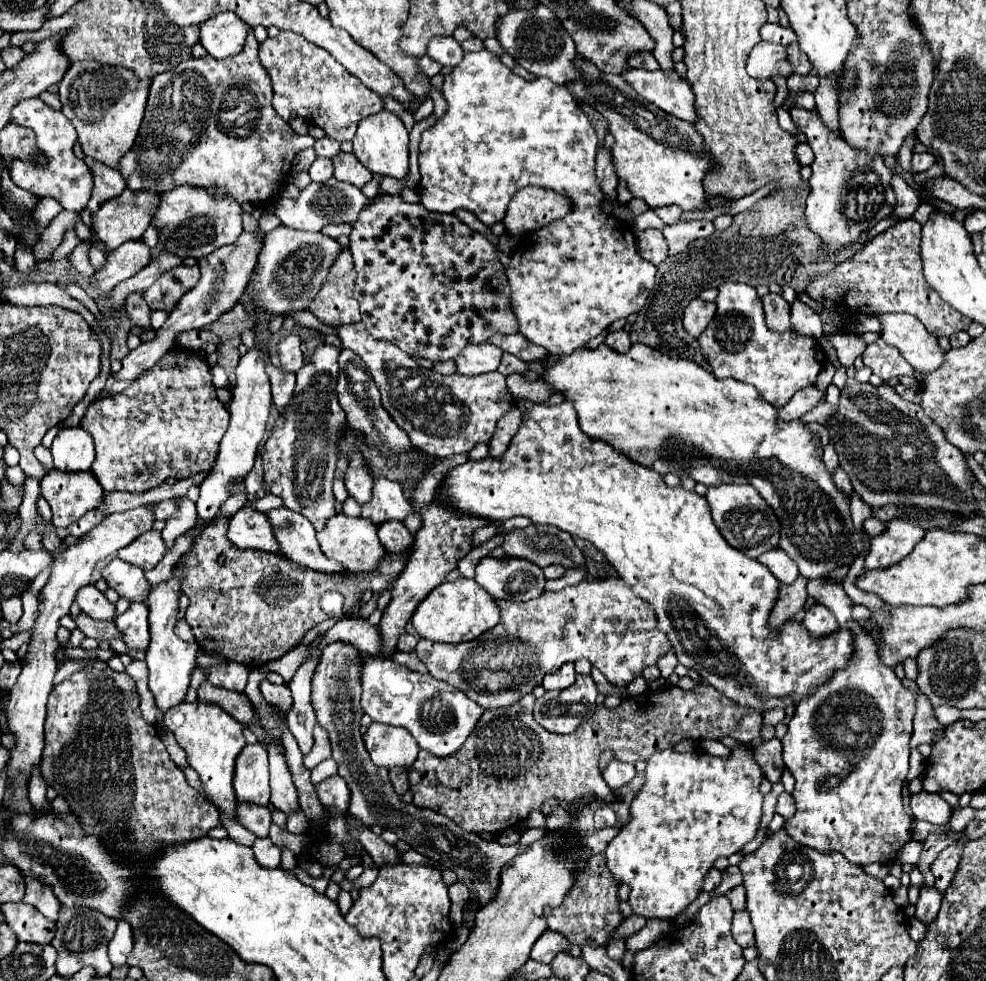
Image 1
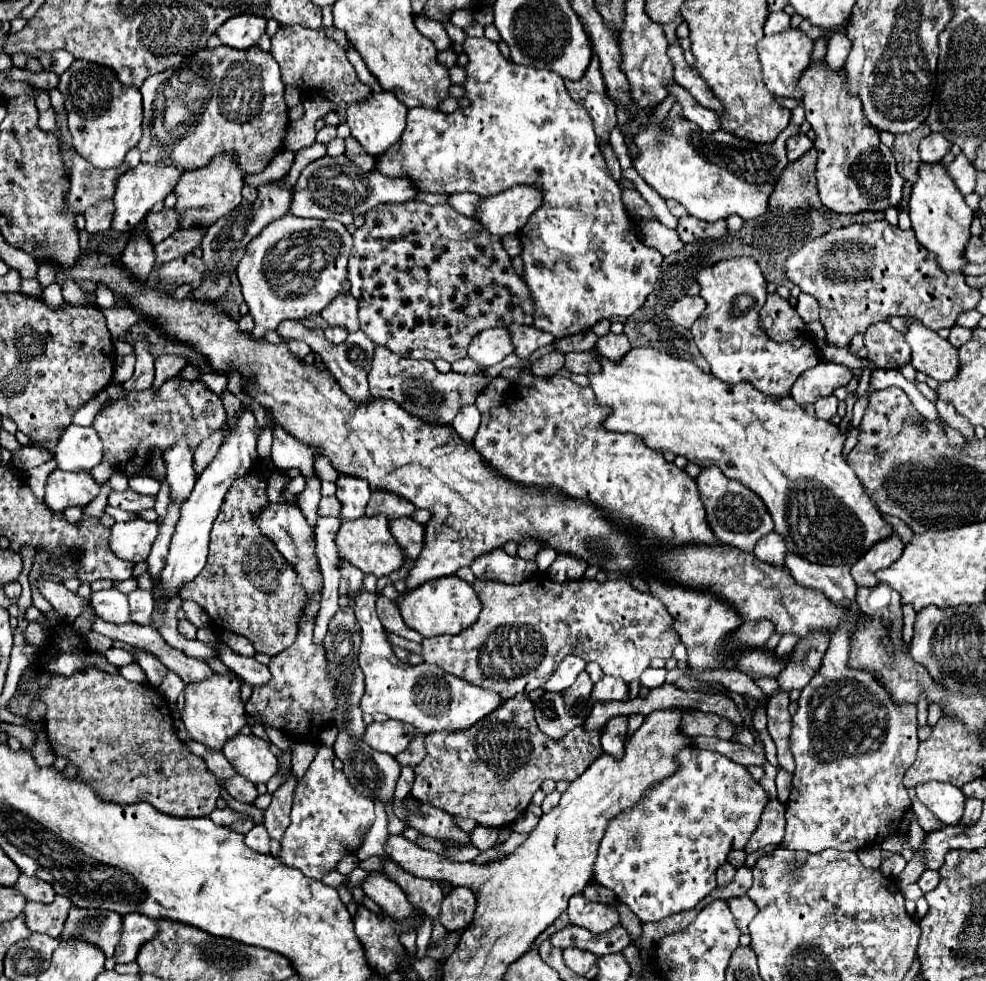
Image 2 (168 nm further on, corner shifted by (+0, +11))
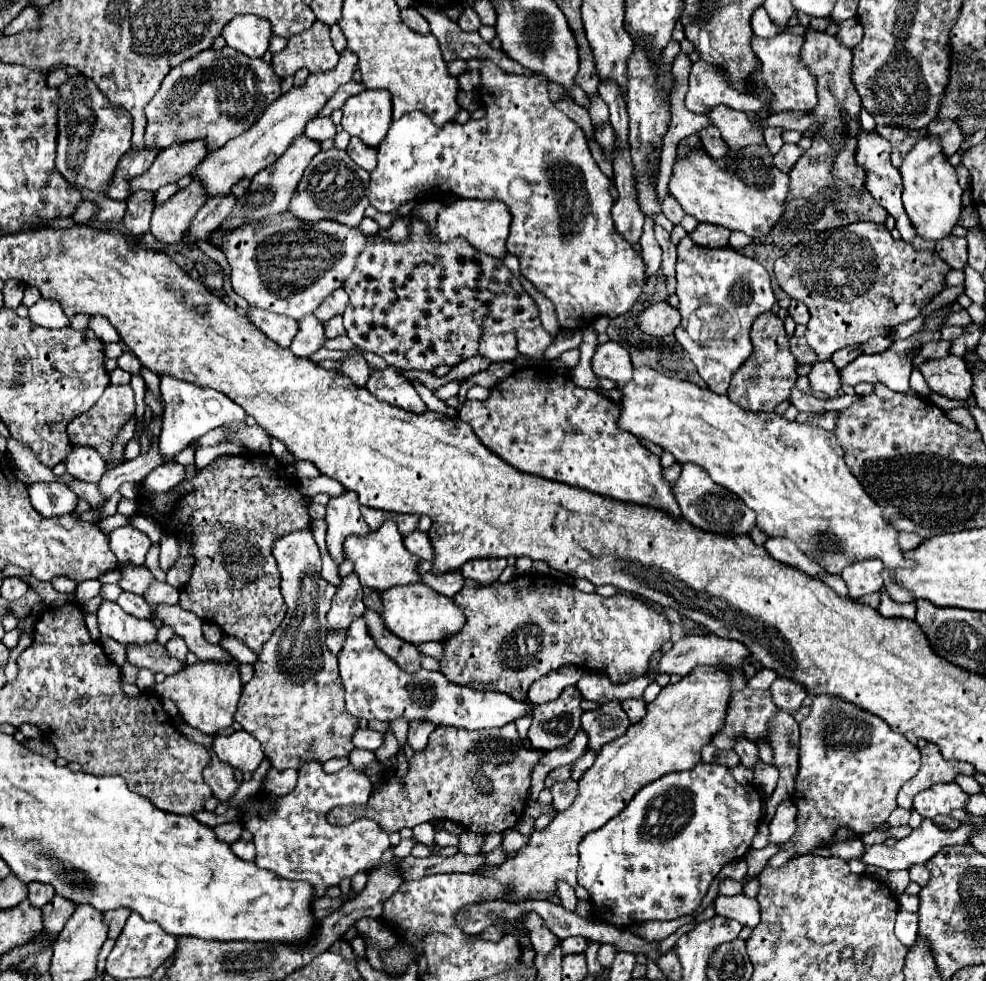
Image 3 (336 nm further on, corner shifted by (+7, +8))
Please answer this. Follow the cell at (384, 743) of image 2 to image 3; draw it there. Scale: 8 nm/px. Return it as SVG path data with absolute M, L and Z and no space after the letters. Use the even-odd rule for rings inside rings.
M358 729L352 737L352 743L354 743L355 748L376 751L384 743L384 735L376 733L372 729Z

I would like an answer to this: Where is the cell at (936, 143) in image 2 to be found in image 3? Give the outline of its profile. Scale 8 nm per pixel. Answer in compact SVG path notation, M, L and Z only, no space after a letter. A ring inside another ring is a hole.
M936 119L928 125L928 133L942 141L944 155L948 155L948 157L954 155L964 141L962 129L958 129L958 121L938 121Z

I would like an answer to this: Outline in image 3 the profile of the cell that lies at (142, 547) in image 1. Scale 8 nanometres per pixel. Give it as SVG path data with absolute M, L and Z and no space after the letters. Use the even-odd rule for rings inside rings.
M126 525L120 529L114 529L110 535L110 549L114 551L114 555L118 557L120 563L134 563L134 565L142 565L146 559L146 553L150 549L150 539L146 533Z

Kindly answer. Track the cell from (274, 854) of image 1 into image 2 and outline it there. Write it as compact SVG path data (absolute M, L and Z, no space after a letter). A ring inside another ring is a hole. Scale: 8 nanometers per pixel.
M255 824L255 828L245 834L245 844L247 844L251 850L255 850L255 852L269 854L271 838L269 838L269 834L267 834L267 828L261 826L261 824Z

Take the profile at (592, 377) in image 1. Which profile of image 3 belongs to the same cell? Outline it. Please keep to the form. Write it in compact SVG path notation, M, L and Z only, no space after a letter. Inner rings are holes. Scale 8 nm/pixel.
M650 367L634 369L632 381L620 387L624 393L620 429L648 439L670 451L678 463L696 463L718 485L736 493L750 509L756 511L756 527L768 537L788 537L814 563L822 565L826 573L842 573L844 567L862 559L880 559L886 569L910 567L900 545L898 531L882 517L880 505L862 489L860 481L844 463L842 447L836 445L832 431L812 427L808 423L786 421L782 415L770 413L768 419L758 419L734 405L728 395L716 395L710 389L700 389L690 381L670 379Z

